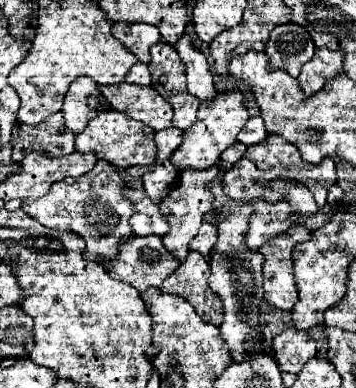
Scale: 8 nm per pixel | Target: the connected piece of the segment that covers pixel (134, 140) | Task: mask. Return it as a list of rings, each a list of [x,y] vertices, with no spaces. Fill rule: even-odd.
[[[105,111],[99,117],[91,119],[87,129],[77,135],[75,149],[79,153],[95,153],[99,159],[113,163],[115,167],[129,169],[133,165],[155,165],[157,161],[157,145],[155,145],[155,129],[147,127],[141,121],[135,121],[119,111]]]

